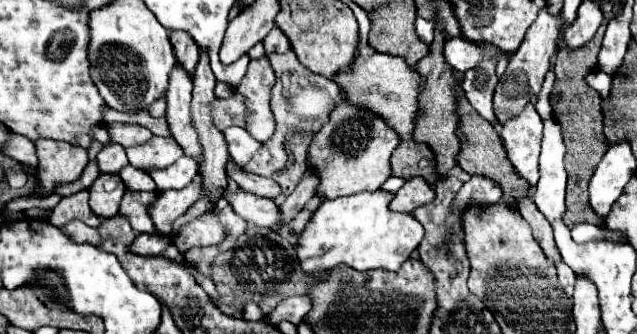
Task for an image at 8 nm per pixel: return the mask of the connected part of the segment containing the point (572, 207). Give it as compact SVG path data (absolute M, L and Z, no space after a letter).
M605 16L603 24L599 26L597 34L591 38L589 44L581 46L581 50L565 50L565 48L561 48L559 54L557 54L557 62L555 62L557 80L555 80L553 92L561 94L561 100L555 106L555 120L561 124L563 142L565 142L565 148L567 148L567 152L565 152L565 168L567 168L567 174L569 174L569 182L567 182L565 224L569 228L573 228L573 226L577 226L581 222L599 222L601 220L597 216L597 212L589 204L587 184L589 184L599 160L607 152L609 144L607 144L607 138L603 134L601 96L599 96L597 90L593 90L585 82L585 76L591 74L597 68L597 56L599 56L599 50L601 50L605 26L607 26L607 16Z

